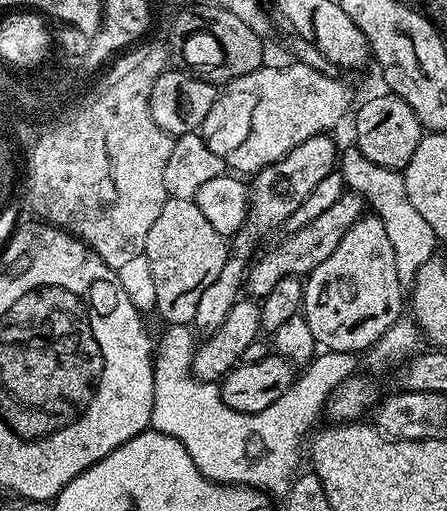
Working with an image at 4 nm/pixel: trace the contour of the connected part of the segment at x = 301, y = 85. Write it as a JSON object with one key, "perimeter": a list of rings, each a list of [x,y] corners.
{"perimeter":[[[296,61],[290,64],[290,67],[262,65],[249,75],[230,78],[225,91],[223,87],[215,105],[211,105],[211,113],[207,113],[199,133],[207,149],[216,153],[225,162],[226,168],[237,173],[259,172],[267,165],[279,161],[293,147],[303,145],[303,141],[332,132],[332,127],[348,113],[349,87],[343,80],[337,79],[336,74],[325,75],[319,69],[311,69]]]}

